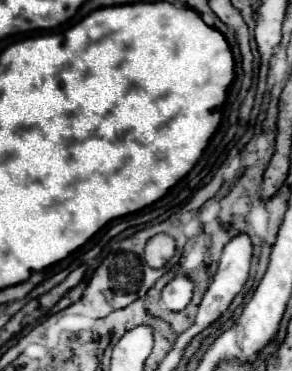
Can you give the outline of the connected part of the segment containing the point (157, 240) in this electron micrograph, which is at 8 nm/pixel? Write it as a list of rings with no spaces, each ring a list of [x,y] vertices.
[[[155,234],[145,246],[145,260],[151,268],[161,268],[175,254],[175,240],[169,234]]]

